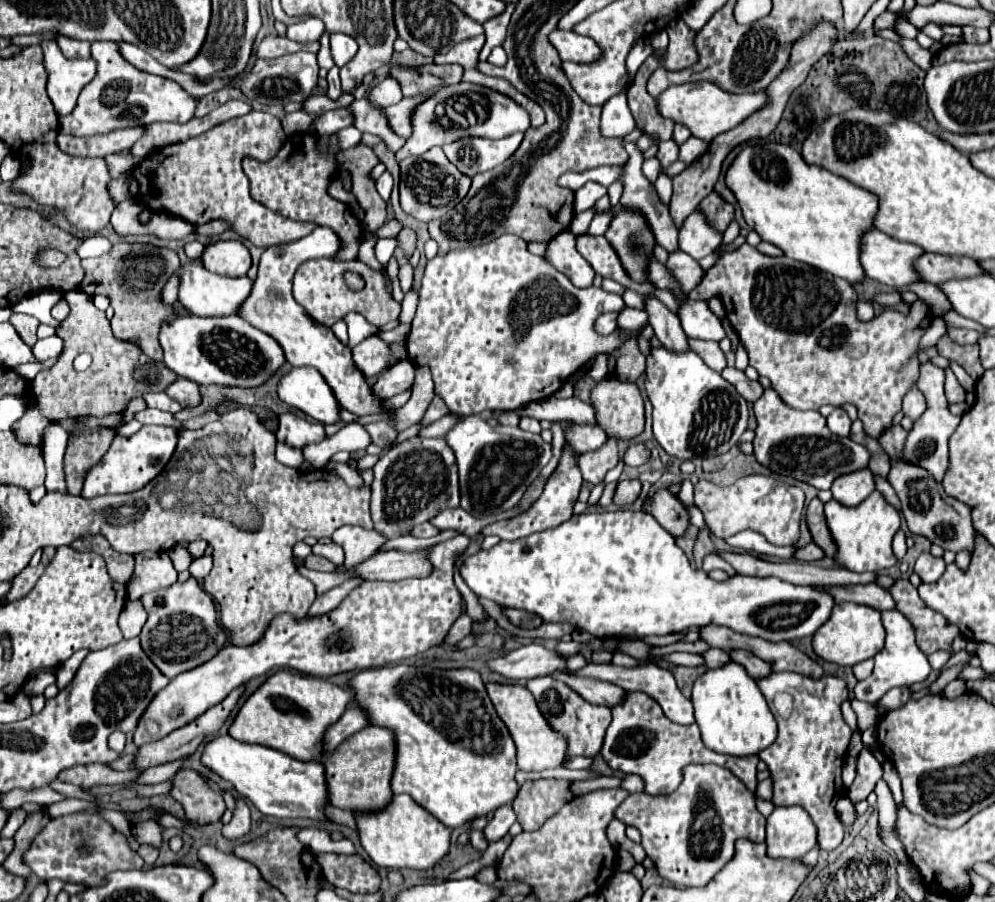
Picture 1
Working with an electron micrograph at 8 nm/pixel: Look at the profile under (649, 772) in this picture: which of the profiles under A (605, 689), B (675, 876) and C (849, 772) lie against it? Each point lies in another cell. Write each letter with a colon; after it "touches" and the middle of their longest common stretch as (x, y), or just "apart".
A: touches (620, 702)
B: touches (704, 763)
C: apart

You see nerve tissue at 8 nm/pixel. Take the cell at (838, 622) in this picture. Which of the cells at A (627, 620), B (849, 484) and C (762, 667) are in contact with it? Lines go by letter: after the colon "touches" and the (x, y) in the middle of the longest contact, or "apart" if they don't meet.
A: touches (826, 621)
B: apart
C: apart

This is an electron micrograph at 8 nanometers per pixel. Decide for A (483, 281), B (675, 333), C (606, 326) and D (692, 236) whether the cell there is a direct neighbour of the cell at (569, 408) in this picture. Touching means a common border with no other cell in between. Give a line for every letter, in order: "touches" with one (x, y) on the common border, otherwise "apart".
A: touches (532, 401)
B: apart
C: apart
D: apart

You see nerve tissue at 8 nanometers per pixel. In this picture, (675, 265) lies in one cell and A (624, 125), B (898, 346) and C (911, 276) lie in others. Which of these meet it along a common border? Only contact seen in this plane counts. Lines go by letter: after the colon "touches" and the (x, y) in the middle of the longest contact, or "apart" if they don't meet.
A: apart
B: touches (697, 284)
C: apart

